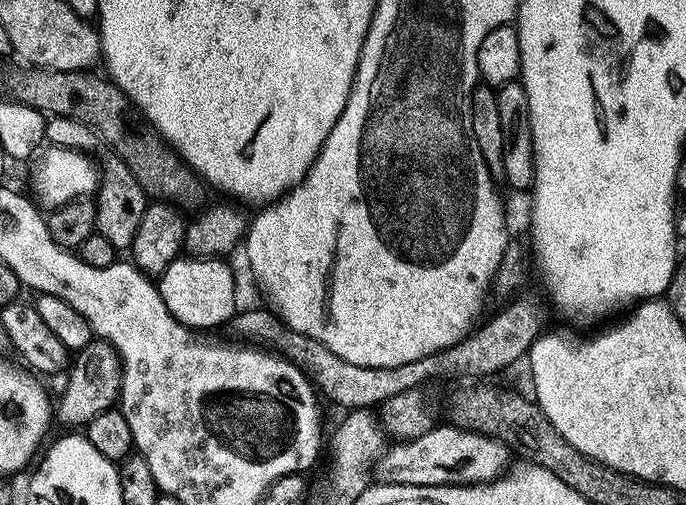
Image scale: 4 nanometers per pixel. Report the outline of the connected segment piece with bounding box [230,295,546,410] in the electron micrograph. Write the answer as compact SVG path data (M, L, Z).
M519 296L513 297L508 302L511 302L510 304L498 311L490 320L485 319L454 346L418 358L414 362L391 366L346 362L346 358L334 354L322 342L289 328L275 311L267 312L264 308L252 308L249 312L237 311L230 321L230 328L238 335L245 336L248 339L245 341L259 342L296 365L305 375L311 376L318 383L319 389L322 392L324 390L330 399L341 404L341 409L375 409L390 398L394 398L394 394L402 394L411 388L427 385L427 380L432 378L472 376L471 379L480 380L491 377L488 375L512 365L518 359L522 360L533 342L543 333L546 314L534 297Z

